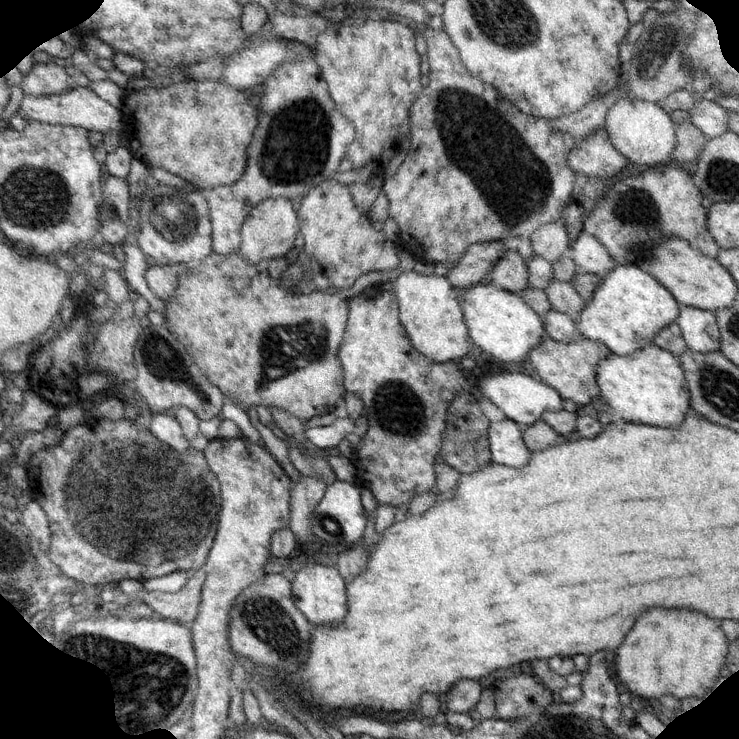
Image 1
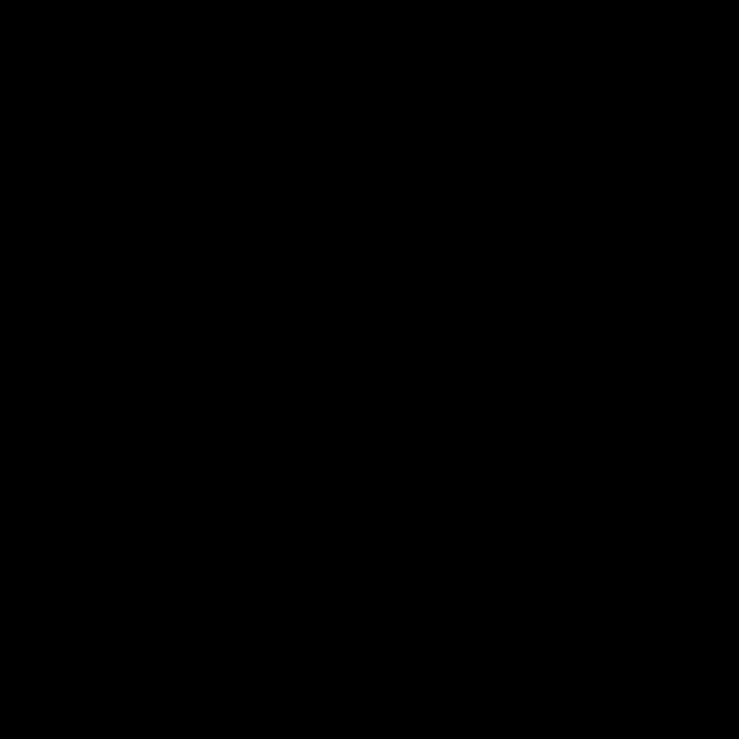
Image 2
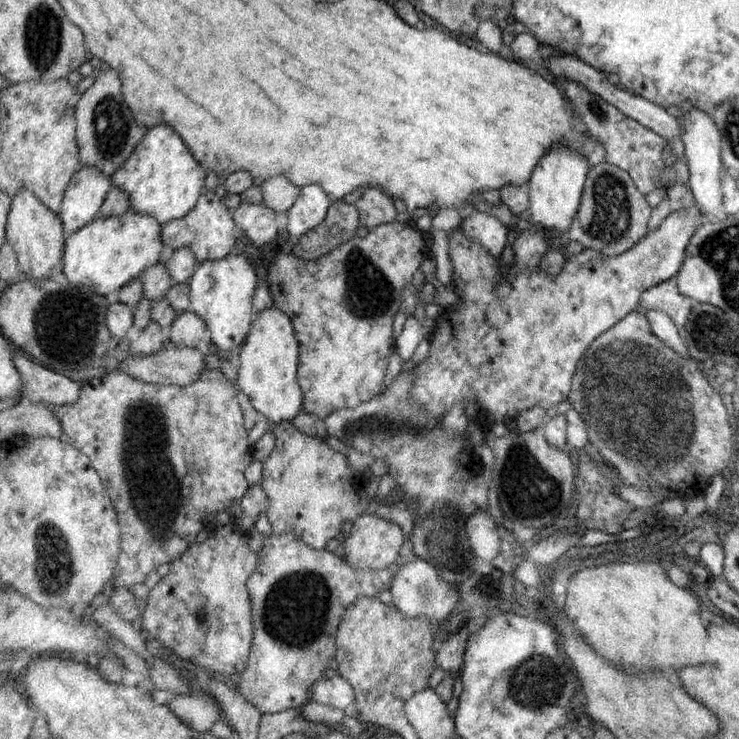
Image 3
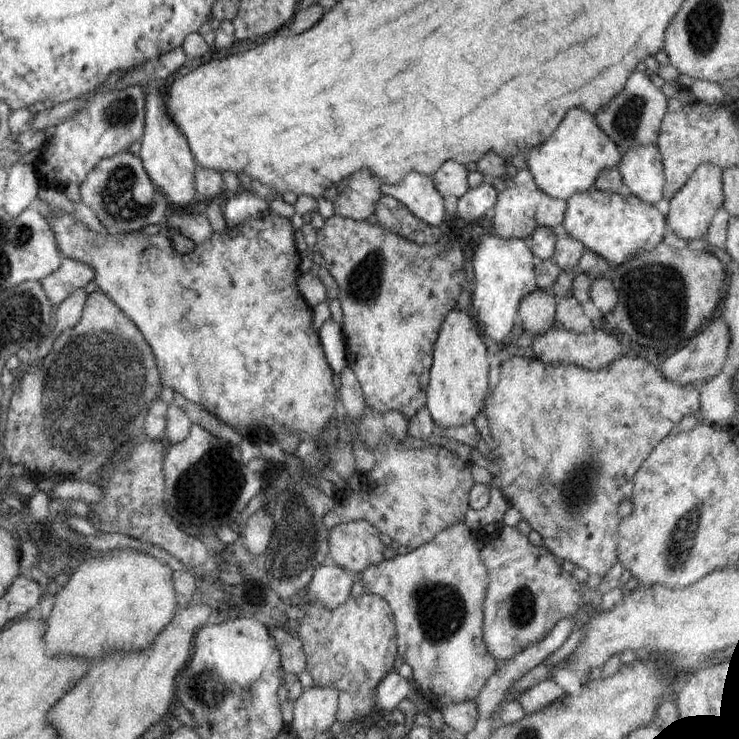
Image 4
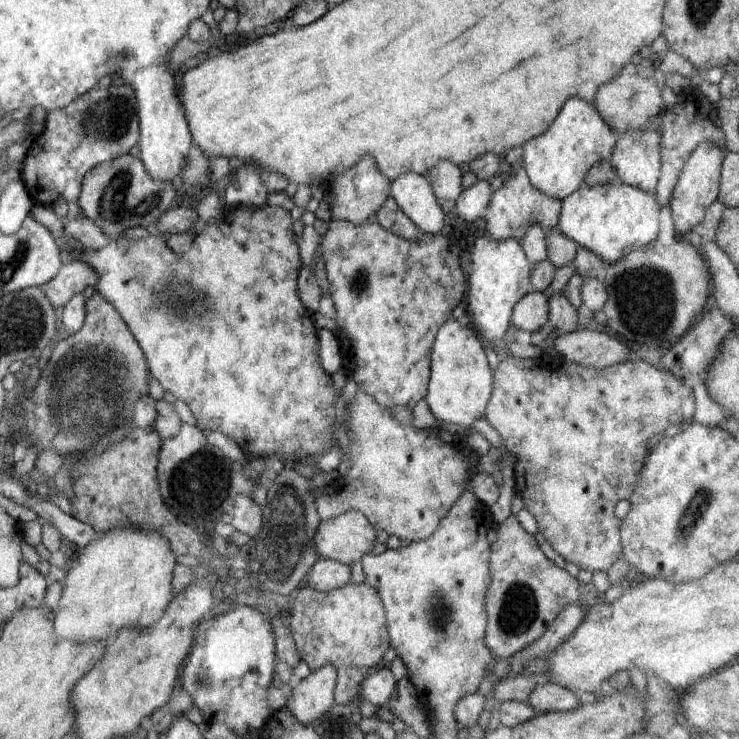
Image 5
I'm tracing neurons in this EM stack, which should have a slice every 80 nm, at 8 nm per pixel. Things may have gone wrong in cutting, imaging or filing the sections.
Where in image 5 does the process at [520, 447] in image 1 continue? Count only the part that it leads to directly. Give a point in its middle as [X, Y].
[412, 193]

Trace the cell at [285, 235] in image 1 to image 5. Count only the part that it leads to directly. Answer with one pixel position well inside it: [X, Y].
[348, 539]

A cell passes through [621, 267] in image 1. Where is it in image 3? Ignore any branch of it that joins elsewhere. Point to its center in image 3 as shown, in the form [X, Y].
[102, 257]

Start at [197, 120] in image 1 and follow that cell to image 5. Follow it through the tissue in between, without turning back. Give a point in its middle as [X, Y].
[349, 629]

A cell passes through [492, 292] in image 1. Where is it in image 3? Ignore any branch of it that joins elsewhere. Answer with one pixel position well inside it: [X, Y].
[221, 288]

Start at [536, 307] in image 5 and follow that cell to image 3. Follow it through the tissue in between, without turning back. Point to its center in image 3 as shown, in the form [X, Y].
[187, 331]

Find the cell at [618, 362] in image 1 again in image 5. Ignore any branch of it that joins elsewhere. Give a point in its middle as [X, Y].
[558, 163]

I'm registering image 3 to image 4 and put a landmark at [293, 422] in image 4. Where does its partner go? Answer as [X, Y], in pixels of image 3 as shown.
[450, 419]

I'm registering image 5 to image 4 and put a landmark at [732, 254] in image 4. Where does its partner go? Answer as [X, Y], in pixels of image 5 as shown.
[727, 261]

